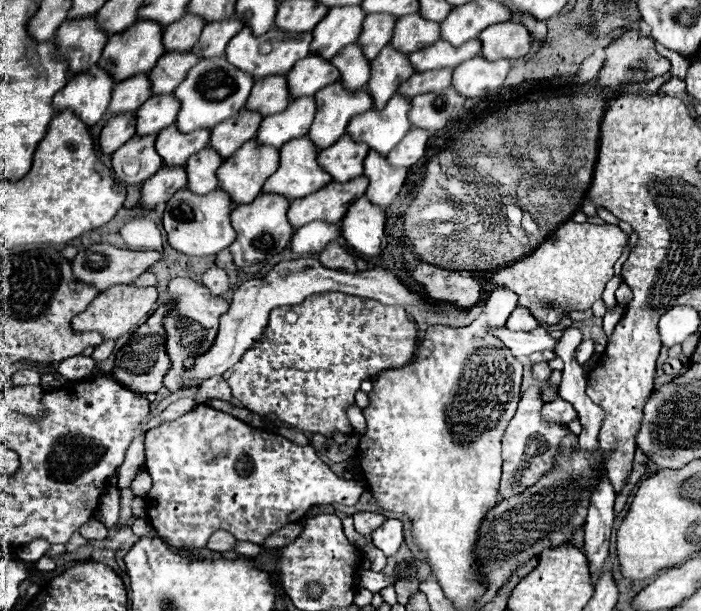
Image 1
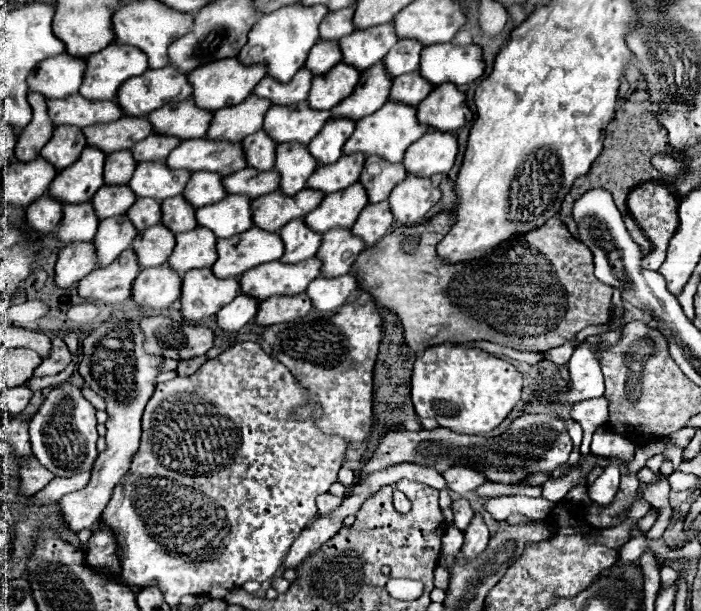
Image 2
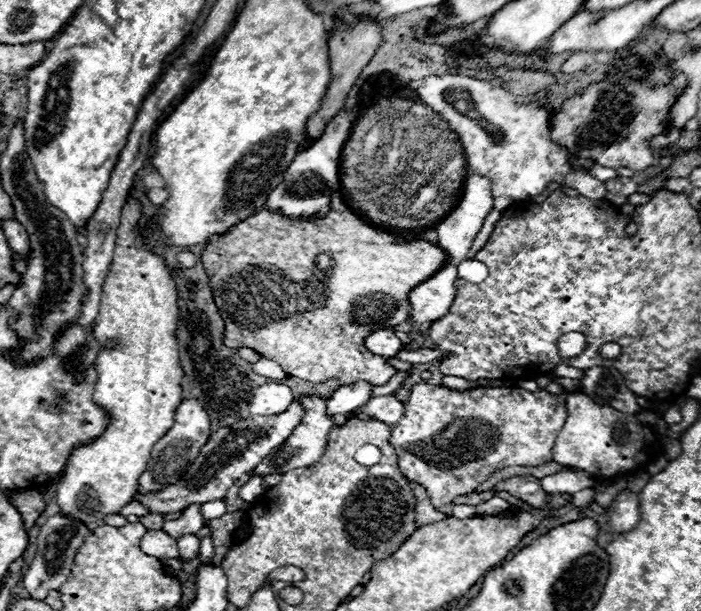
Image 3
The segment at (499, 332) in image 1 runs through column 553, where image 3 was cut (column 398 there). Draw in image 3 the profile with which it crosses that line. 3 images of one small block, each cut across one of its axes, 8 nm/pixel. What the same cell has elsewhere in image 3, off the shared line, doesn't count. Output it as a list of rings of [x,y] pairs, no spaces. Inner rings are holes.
[[[386,328],[386,330],[378,330],[374,334],[370,334],[364,342],[364,346],[372,352],[372,354],[380,354],[380,356],[386,356],[386,358],[392,358],[400,348],[402,348],[402,342],[400,338],[396,336],[396,332],[392,328]]]

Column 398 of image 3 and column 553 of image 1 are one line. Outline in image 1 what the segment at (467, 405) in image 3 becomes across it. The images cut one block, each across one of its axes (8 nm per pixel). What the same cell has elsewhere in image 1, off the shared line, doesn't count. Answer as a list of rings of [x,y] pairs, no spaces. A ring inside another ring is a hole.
[[[532,386],[528,388],[520,402],[518,402],[518,410],[514,414],[514,418],[510,420],[504,436],[502,436],[502,458],[504,458],[504,466],[502,466],[502,480],[498,486],[498,492],[502,498],[512,498],[516,494],[522,494],[526,488],[530,488],[536,480],[540,480],[542,476],[546,476],[556,460],[556,452],[564,440],[564,436],[570,434],[568,426],[564,422],[548,422],[542,418],[542,394],[540,388]]]

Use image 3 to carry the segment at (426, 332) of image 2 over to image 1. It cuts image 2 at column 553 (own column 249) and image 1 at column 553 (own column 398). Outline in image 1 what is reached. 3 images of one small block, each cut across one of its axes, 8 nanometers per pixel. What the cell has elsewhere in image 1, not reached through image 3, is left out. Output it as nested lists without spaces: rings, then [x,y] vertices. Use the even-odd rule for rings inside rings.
[[[568,220],[552,238],[530,256],[518,260],[490,278],[490,286],[504,286],[520,296],[518,304],[532,310],[540,324],[558,324],[570,310],[588,310],[602,298],[606,282],[614,276],[614,264],[622,256],[628,234],[616,224],[576,224]]]

